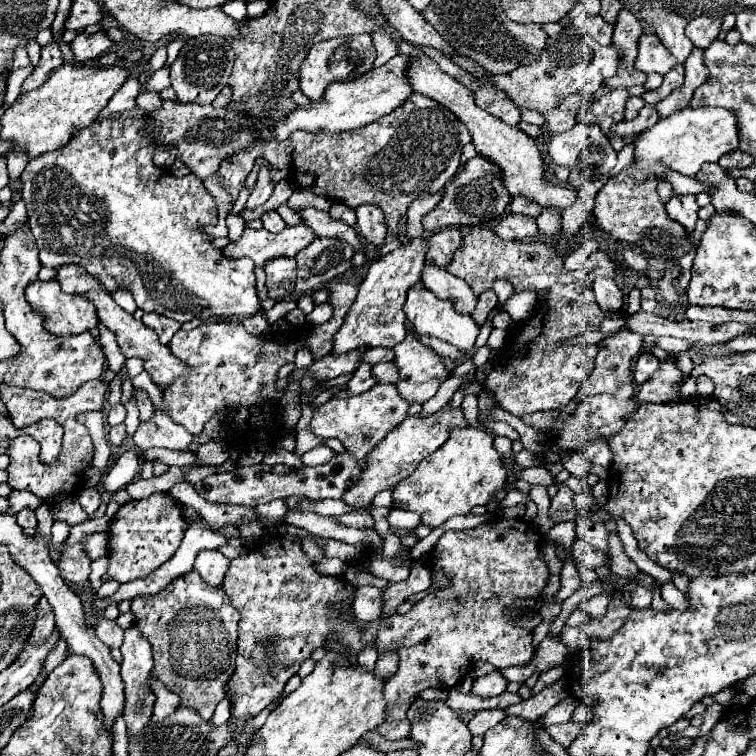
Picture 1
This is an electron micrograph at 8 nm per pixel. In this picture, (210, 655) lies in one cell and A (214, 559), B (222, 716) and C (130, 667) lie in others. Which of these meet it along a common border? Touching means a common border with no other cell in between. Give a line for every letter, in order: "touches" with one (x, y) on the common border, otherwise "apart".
A: touches (205, 580)
B: touches (215, 708)
C: touches (150, 645)

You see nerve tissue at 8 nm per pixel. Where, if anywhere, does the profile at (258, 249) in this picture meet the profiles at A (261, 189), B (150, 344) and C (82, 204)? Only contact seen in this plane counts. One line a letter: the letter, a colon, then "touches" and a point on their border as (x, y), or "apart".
A: apart
B: apart
C: touches (238, 258)

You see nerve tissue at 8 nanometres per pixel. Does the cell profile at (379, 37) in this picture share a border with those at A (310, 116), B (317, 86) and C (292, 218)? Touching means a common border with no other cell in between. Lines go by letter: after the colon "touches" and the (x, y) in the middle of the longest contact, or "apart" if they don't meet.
A: touches (386, 62)
B: touches (375, 48)
C: apart

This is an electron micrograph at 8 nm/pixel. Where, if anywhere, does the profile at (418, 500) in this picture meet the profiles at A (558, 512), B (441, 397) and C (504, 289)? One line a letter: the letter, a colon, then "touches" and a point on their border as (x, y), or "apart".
A: apart
B: apart
C: apart

